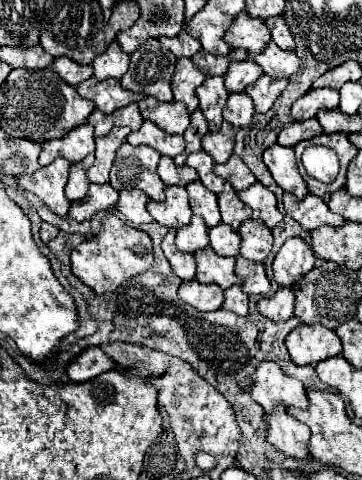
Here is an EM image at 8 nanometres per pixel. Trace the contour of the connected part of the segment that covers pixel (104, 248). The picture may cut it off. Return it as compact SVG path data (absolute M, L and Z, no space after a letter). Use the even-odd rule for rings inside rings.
M108 214L102 222L102 230L98 236L78 244L72 250L72 274L78 276L86 286L94 290L96 296L114 292L122 282L144 274L152 268L152 240L146 232L122 222L118 216Z

